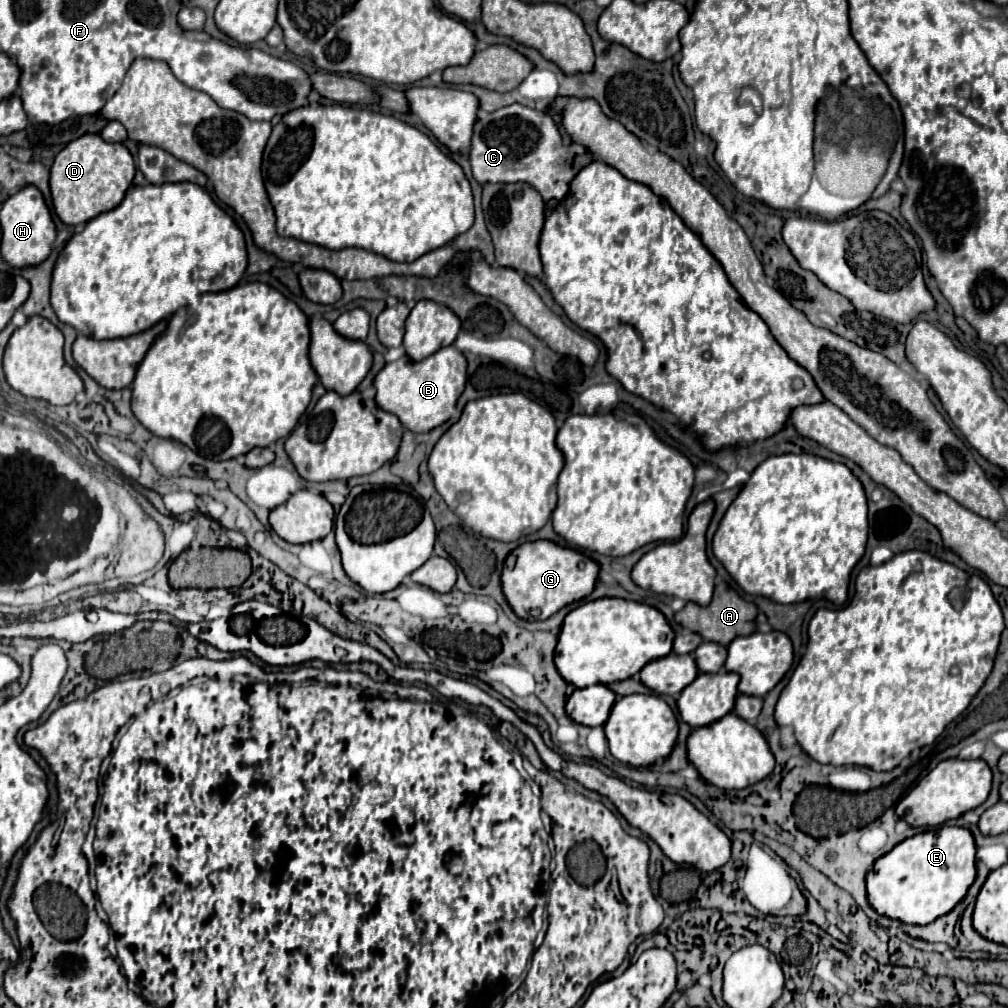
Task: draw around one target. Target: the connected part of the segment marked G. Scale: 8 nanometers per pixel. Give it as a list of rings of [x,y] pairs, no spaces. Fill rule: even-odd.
[[[534,541],[520,545],[514,553],[518,559],[514,569],[504,567],[502,589],[514,613],[522,619],[548,619],[554,613],[558,613],[564,605],[588,597],[596,587],[600,565],[590,557],[582,555],[580,551],[560,547],[552,541]],[[580,563],[584,563],[584,567],[580,567]]]

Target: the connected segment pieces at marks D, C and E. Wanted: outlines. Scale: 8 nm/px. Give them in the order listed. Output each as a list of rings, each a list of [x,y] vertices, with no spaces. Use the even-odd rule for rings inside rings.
[[[82,135],[80,139],[68,143],[54,159],[50,171],[54,211],[66,225],[86,223],[100,213],[116,209],[132,185],[134,175],[134,157],[122,143],[108,143],[100,139],[100,135]]]
[[[520,103],[508,105],[494,113],[480,113],[470,141],[470,165],[478,183],[514,183],[524,181],[536,187],[544,201],[562,199],[568,193],[572,175],[594,157],[578,143],[564,145],[554,119]]]
[[[942,827],[936,831],[918,833],[902,843],[898,843],[890,853],[874,863],[874,869],[866,877],[868,901],[884,917],[898,919],[912,925],[928,925],[934,919],[950,913],[968,893],[976,879],[976,843],[968,829],[964,827]]]

